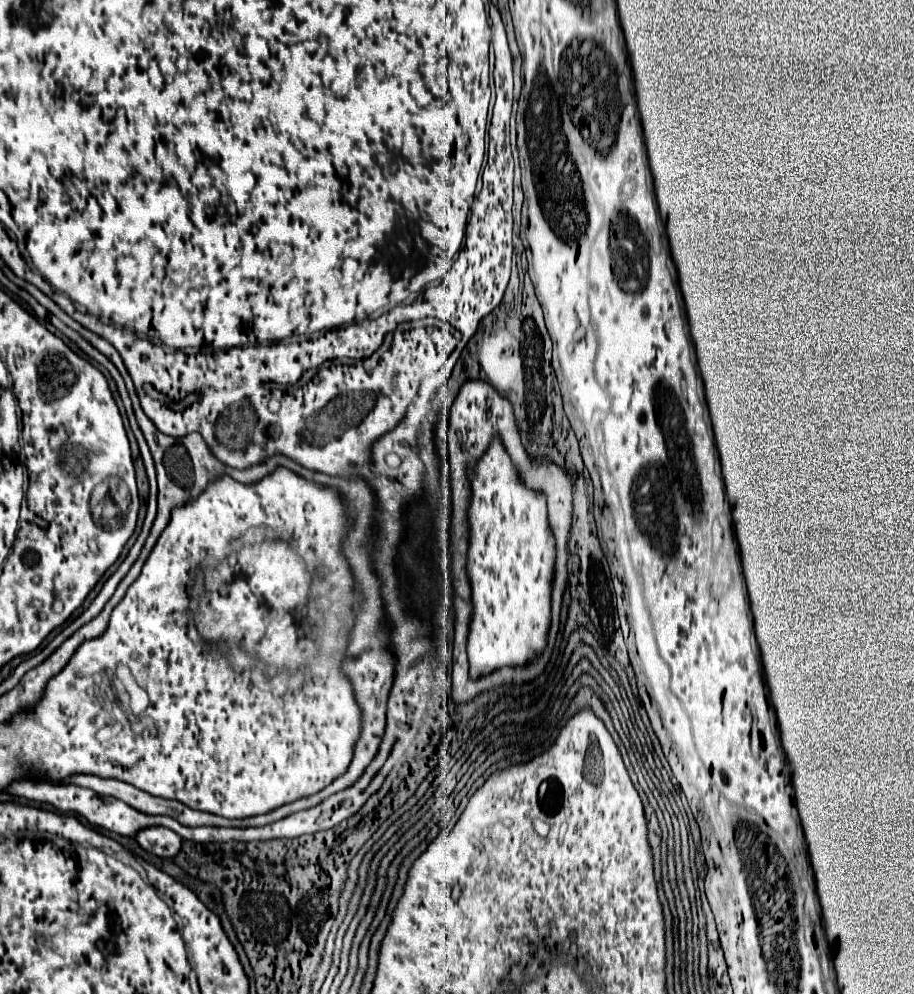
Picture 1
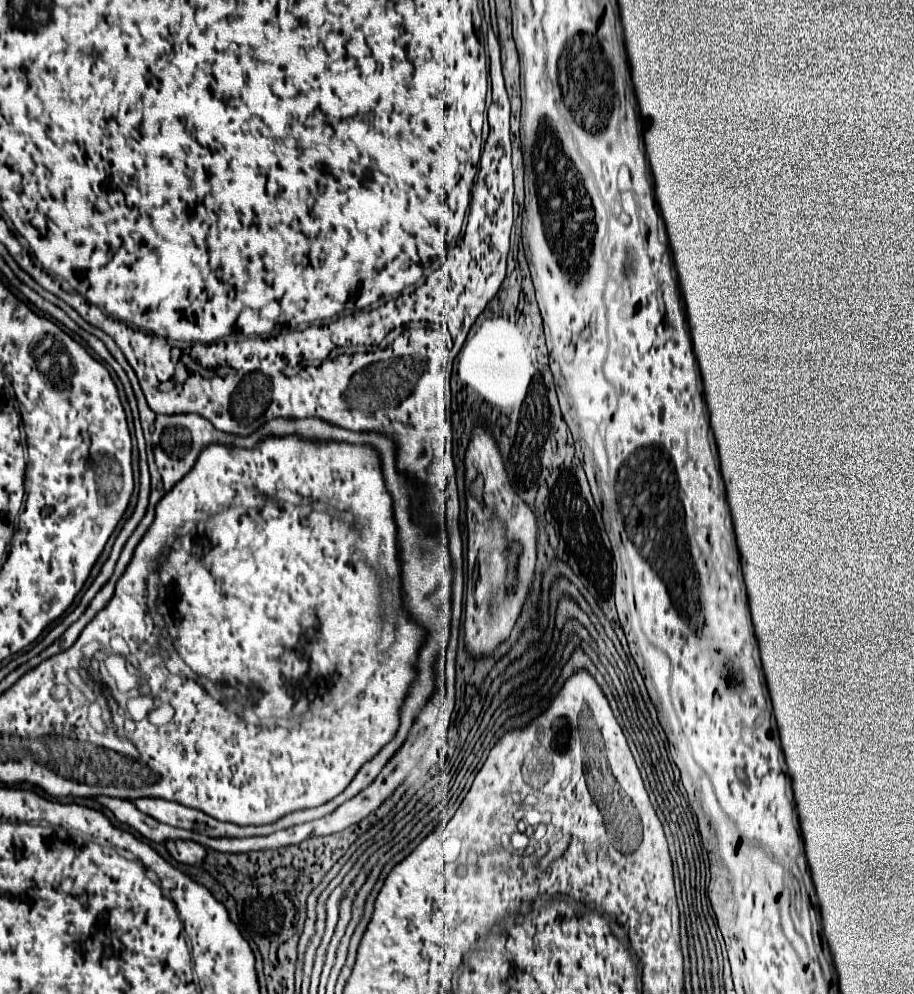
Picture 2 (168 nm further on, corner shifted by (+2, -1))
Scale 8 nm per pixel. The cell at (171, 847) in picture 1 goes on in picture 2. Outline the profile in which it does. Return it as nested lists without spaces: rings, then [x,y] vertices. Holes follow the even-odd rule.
[[[167,840],[165,848],[177,862],[183,864],[195,864],[205,858],[205,848],[193,840]]]

